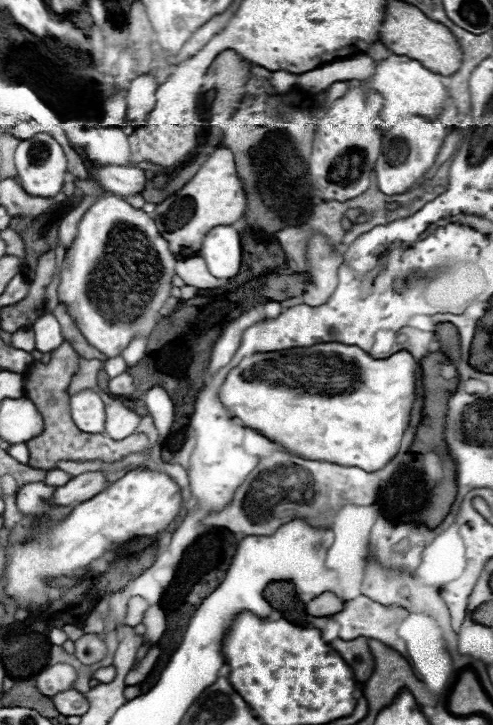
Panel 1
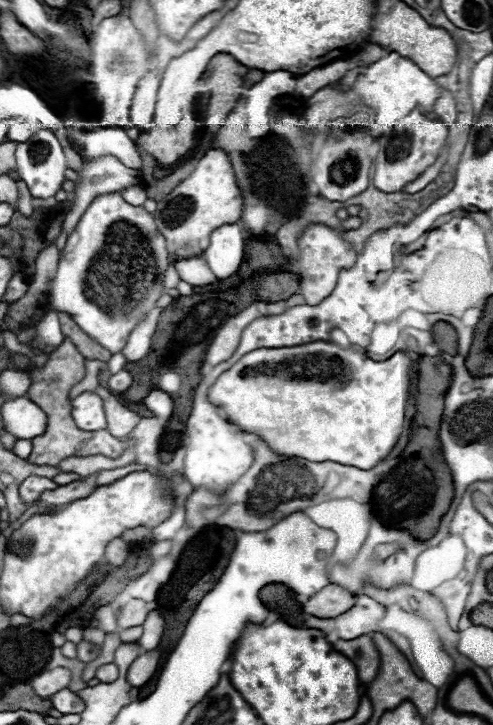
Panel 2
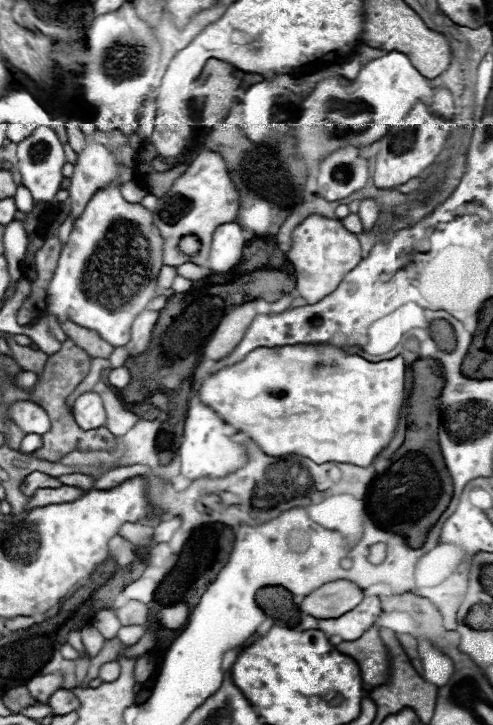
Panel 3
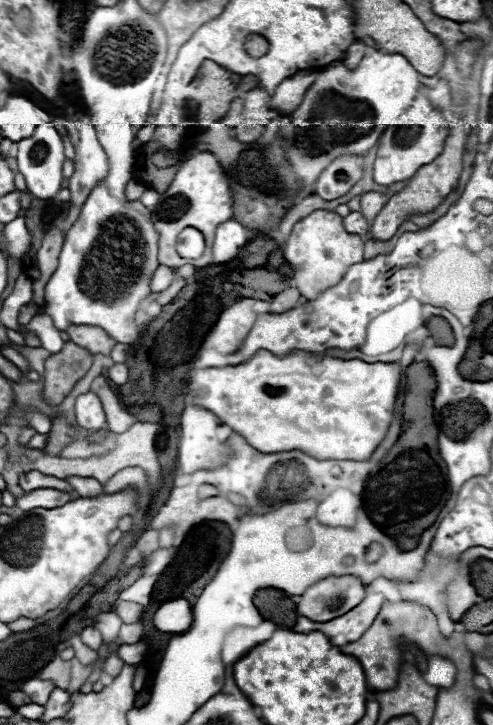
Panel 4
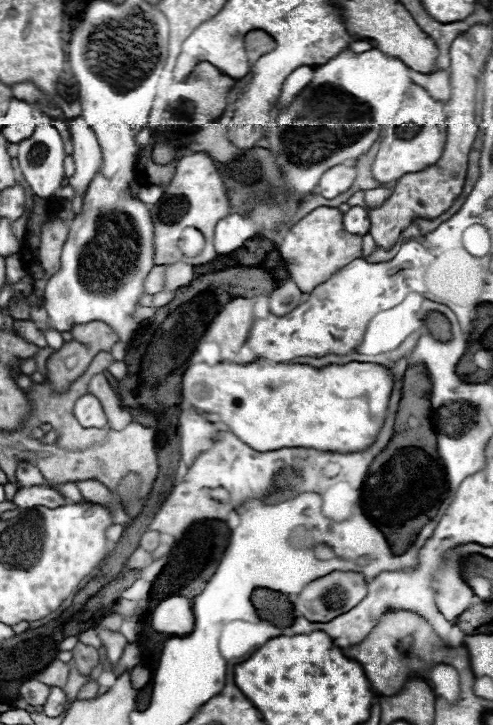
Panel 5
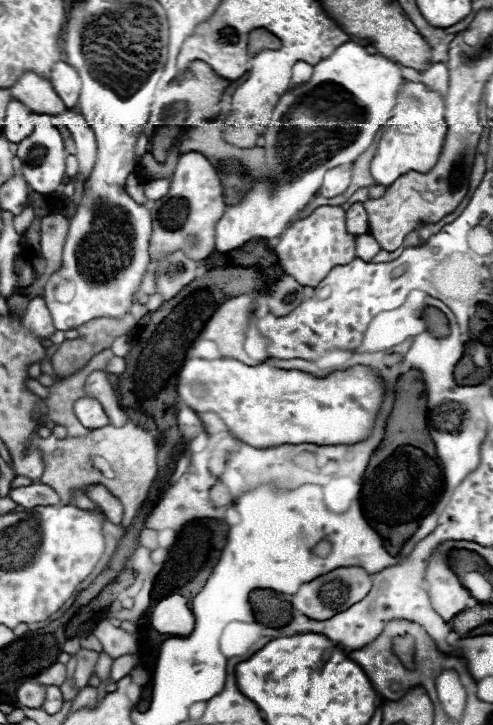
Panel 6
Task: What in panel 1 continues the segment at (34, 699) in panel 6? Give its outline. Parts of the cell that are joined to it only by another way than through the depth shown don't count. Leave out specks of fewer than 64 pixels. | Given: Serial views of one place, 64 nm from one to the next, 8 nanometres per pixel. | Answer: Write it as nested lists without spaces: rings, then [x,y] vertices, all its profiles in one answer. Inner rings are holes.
[[[56,664],[38,674],[36,688],[44,696],[54,696],[58,692],[72,688],[74,680],[76,680],[76,670],[70,664]]]

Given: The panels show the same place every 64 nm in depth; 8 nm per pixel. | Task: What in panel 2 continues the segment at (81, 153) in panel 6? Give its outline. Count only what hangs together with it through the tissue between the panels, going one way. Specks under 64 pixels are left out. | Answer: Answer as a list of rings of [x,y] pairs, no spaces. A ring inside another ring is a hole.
[[[82,156],[82,160],[82,170],[78,172],[78,180],[72,192],[72,208],[62,224],[68,234],[76,228],[78,220],[98,194],[120,192],[132,184],[138,184],[140,180],[140,170],[126,168],[114,156],[100,156],[94,160]]]

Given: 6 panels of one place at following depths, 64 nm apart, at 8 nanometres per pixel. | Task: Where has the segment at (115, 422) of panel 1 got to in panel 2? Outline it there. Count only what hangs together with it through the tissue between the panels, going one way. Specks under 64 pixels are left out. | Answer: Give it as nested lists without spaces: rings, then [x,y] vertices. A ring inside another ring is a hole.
[[[98,386],[94,390],[98,396],[102,396],[102,402],[104,402],[104,410],[106,410],[106,420],[108,420],[108,426],[106,430],[116,436],[116,438],[124,438],[132,432],[132,428],[140,422],[140,416],[132,410],[128,410],[108,388],[104,386]]]

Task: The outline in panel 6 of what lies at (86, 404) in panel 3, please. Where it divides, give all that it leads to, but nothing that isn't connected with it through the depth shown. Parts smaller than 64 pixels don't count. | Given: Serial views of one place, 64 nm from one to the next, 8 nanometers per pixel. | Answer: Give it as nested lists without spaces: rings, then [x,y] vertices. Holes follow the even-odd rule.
[[[88,396],[76,400],[76,404],[74,404],[74,414],[76,414],[76,418],[82,422],[82,426],[86,426],[86,428],[90,428],[90,430],[104,428],[104,426],[110,424],[110,420],[108,420],[102,404],[98,404],[98,400],[88,398]]]

